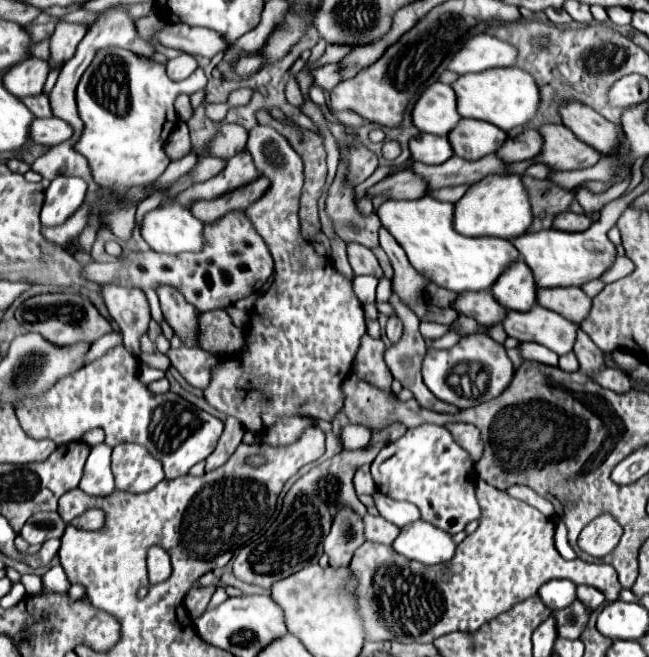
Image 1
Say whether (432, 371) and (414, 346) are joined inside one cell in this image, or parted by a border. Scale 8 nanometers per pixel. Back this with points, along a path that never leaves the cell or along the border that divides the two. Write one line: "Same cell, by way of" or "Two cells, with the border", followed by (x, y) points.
Two cells, with the border (428, 349), (422, 363), (422, 377), (425, 386), (439, 400), (452, 404), (462, 411)

